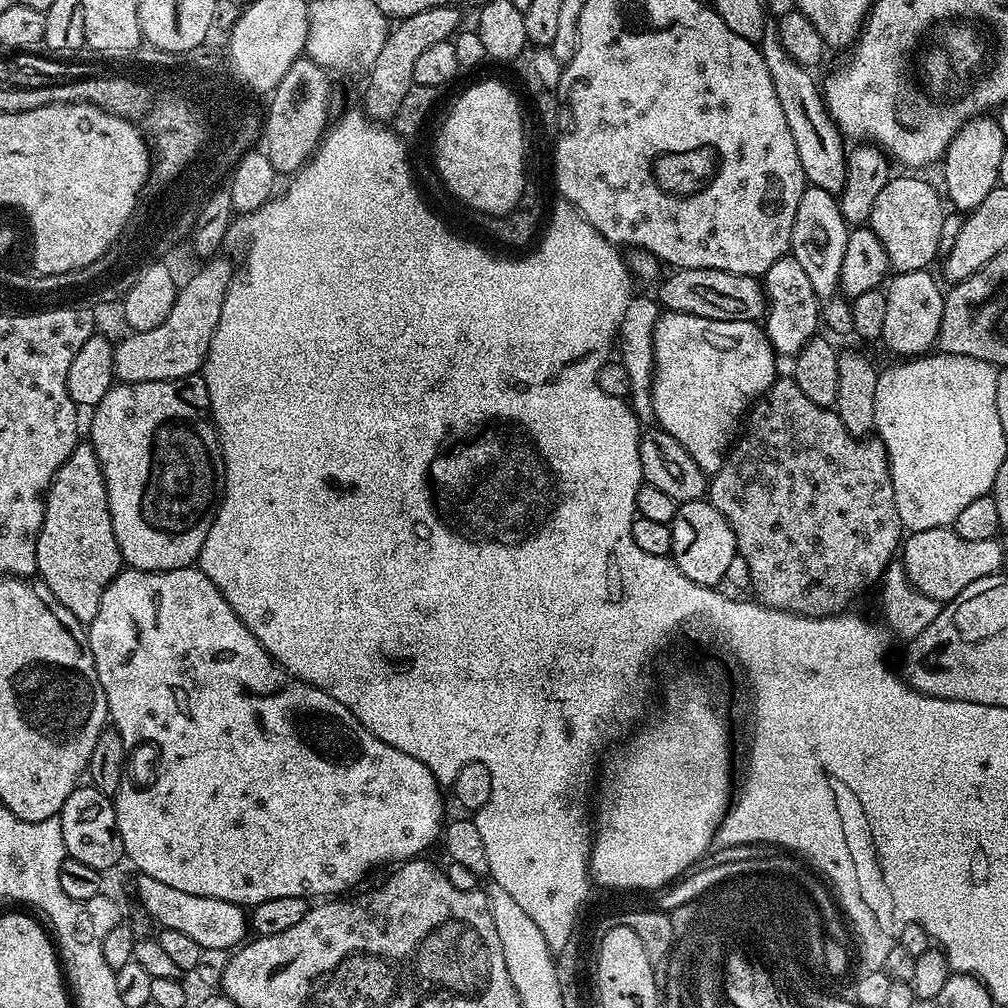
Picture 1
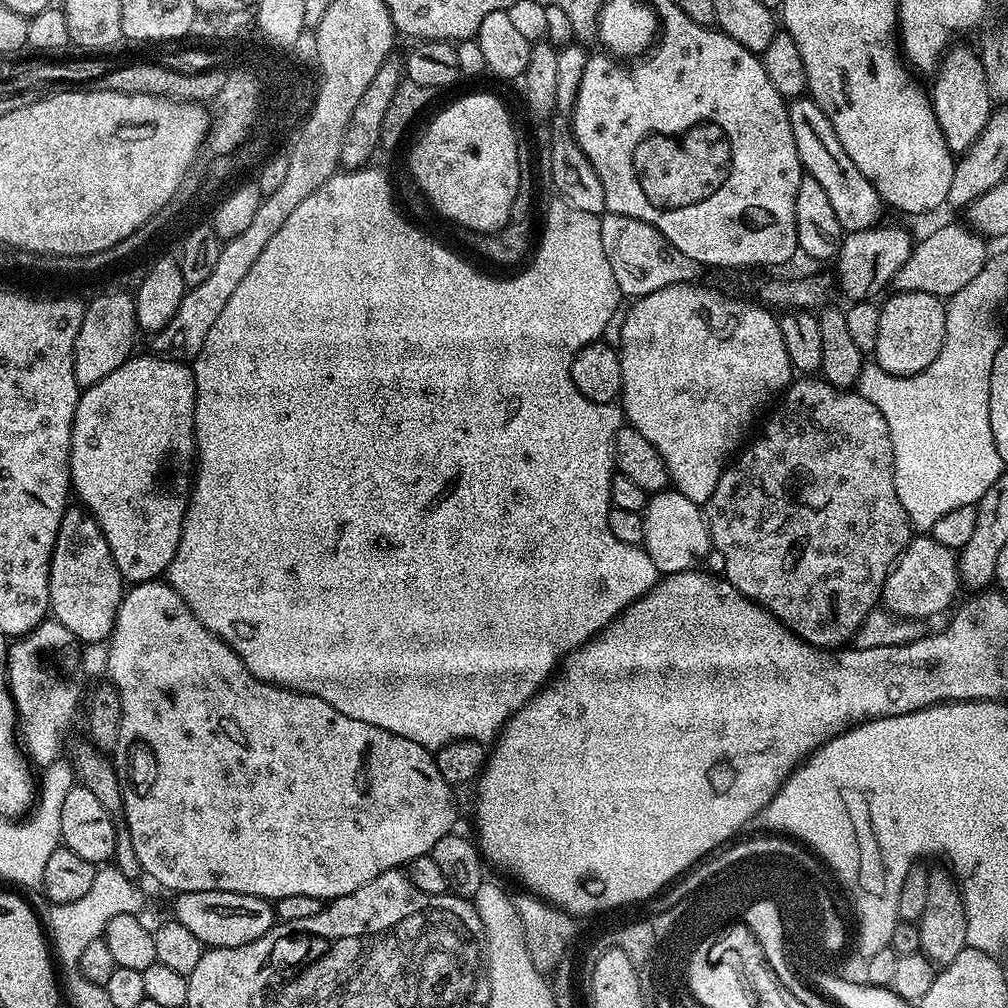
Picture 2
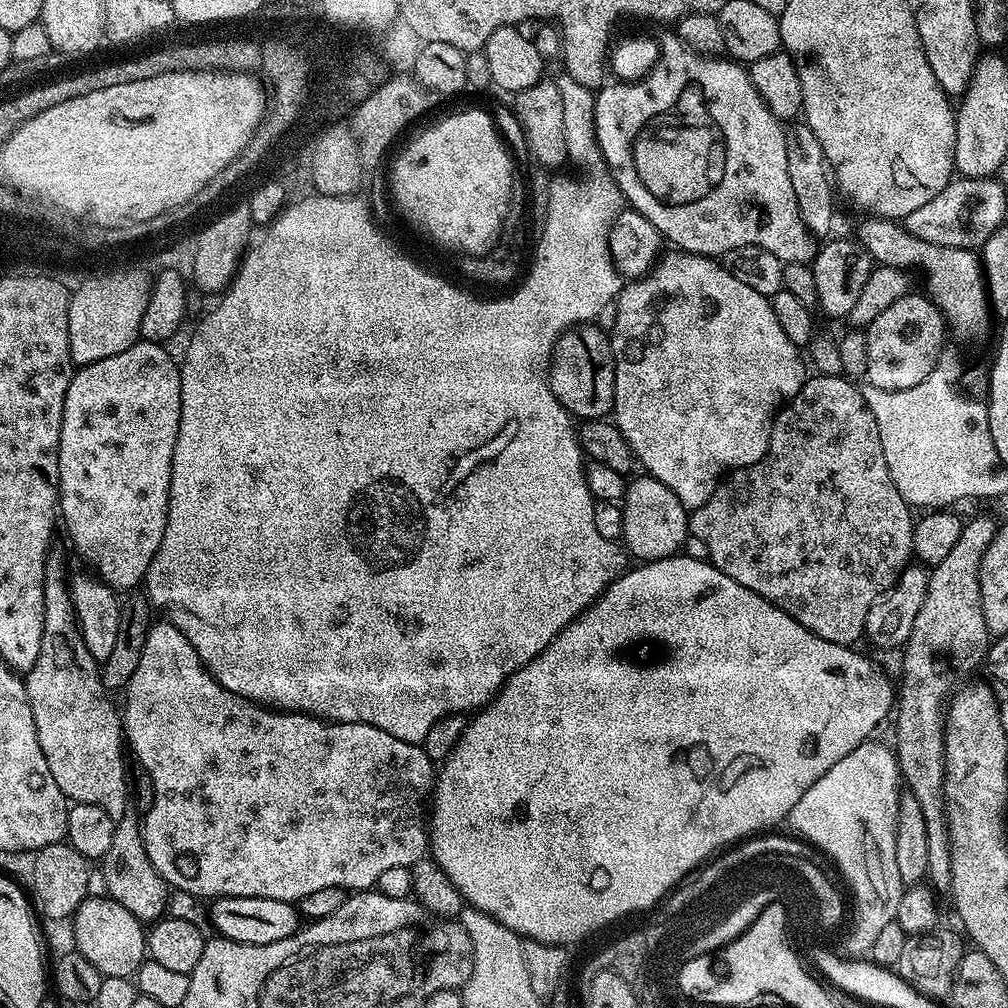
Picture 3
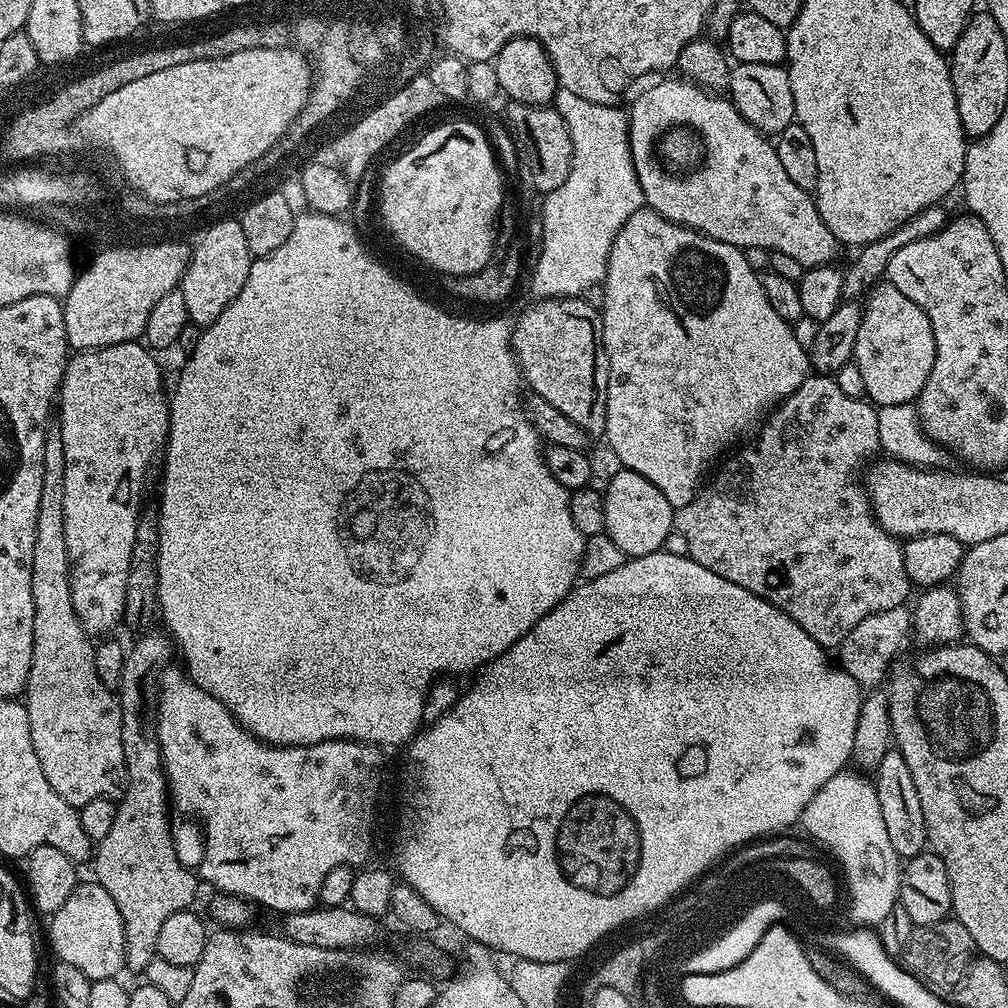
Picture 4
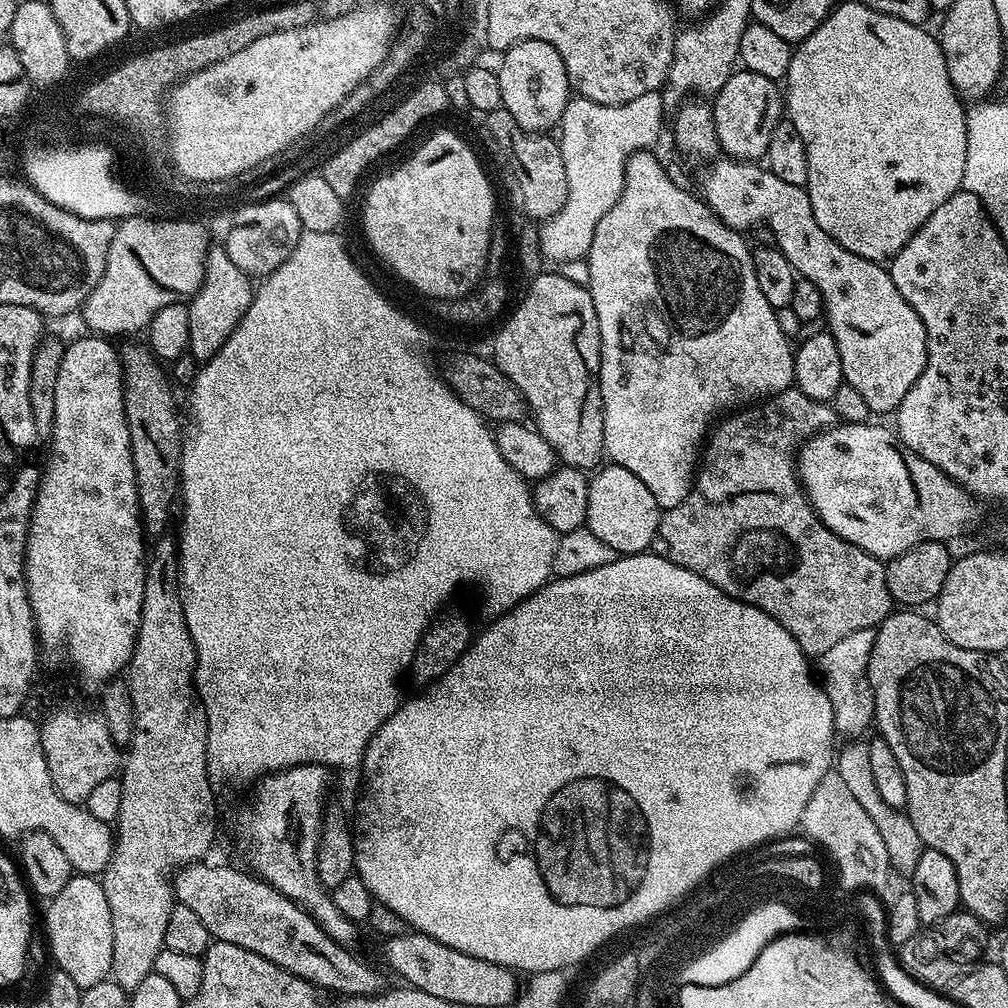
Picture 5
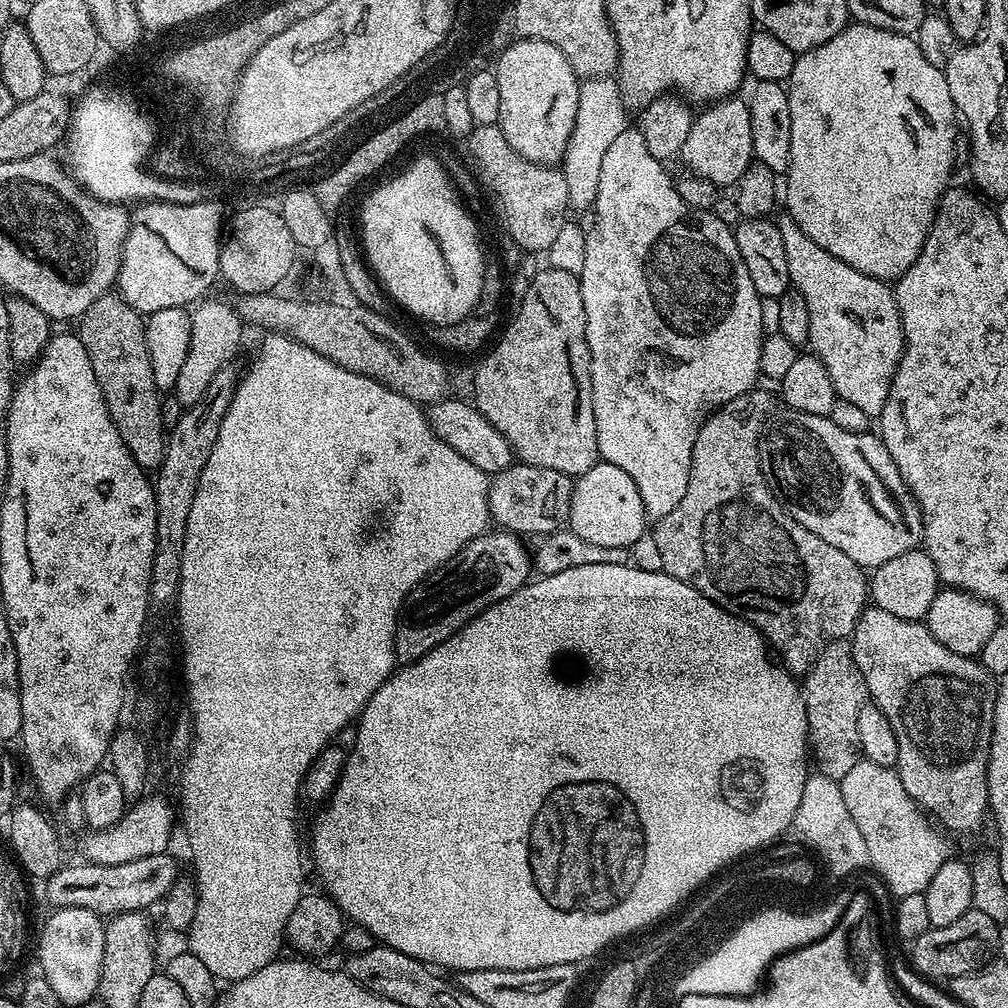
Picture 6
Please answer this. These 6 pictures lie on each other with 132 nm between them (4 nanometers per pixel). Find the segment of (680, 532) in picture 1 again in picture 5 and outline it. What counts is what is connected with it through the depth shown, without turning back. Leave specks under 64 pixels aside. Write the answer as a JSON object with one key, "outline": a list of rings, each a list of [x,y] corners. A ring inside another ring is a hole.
{"outline":[[[613,463],[607,467],[601,467],[595,473],[597,476],[589,479],[586,526],[618,554],[649,551],[651,540],[660,530],[662,509],[658,502],[654,502],[654,494],[650,494],[650,490],[646,490],[644,483],[634,478],[630,470]]]}

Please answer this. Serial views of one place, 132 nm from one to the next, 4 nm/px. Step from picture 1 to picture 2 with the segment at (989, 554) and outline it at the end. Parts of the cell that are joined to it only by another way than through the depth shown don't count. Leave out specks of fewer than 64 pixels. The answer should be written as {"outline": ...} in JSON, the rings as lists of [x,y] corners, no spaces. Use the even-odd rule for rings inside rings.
{"outline":[[[920,534],[909,540],[904,553],[889,570],[884,583],[882,604],[893,616],[927,621],[928,616],[936,616],[948,607],[953,607],[952,599],[961,586],[957,553],[942,546],[942,542],[932,539],[931,535]]]}

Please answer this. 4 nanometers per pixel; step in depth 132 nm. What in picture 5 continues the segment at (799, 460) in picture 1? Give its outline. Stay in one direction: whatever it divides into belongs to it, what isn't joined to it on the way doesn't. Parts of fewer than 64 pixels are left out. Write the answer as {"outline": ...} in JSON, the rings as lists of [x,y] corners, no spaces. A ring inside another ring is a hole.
{"outline":[[[794,386],[782,390],[776,396],[769,396],[767,400],[757,403],[755,406],[748,406],[743,410],[736,410],[725,415],[711,429],[710,435],[707,437],[706,447],[703,449],[702,459],[699,461],[696,478],[692,481],[692,488],[688,491],[688,497],[682,502],[678,502],[678,506],[667,509],[661,515],[658,533],[666,540],[669,560],[673,560],[675,564],[686,570],[694,570],[694,574],[698,574],[698,578],[706,578],[706,582],[710,582],[714,586],[718,586],[718,590],[730,594],[730,598],[741,600],[750,606],[758,606],[763,612],[770,614],[770,618],[782,622],[782,626],[786,626],[786,630],[790,630],[794,642],[798,642],[798,646],[804,651],[804,655],[809,658],[819,658],[822,654],[826,654],[826,650],[830,650],[830,646],[836,645],[841,638],[846,638],[846,634],[854,634],[854,630],[876,628],[894,611],[894,601],[890,590],[886,586],[885,561],[866,554],[866,550],[838,538],[838,534],[834,534],[834,530],[826,527],[818,518],[816,511],[813,510],[812,503],[808,501],[808,496],[800,487],[796,474],[795,463],[798,455],[798,445],[802,438],[816,436],[825,428],[833,427],[837,420],[836,411],[829,401],[806,398],[806,394],[802,394],[802,390],[798,390]]]}

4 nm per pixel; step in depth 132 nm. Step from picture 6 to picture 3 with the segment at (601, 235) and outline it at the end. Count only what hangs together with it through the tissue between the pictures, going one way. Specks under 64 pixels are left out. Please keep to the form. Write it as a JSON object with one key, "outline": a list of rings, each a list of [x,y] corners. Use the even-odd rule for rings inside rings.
{"outline":[[[672,250],[672,253],[661,255],[658,263],[652,271],[640,279],[633,279],[621,287],[620,295],[614,301],[616,305],[616,317],[610,333],[612,342],[612,357],[616,363],[616,377],[614,378],[614,402],[612,403],[611,415],[614,417],[616,428],[626,438],[630,450],[634,450],[639,467],[647,475],[654,477],[662,486],[666,486],[682,502],[686,509],[702,506],[714,494],[714,490],[720,485],[725,475],[738,468],[754,466],[763,456],[768,453],[770,446],[770,434],[777,412],[788,401],[793,400],[802,390],[806,379],[804,373],[805,357],[801,349],[786,338],[782,325],[778,318],[774,318],[772,301],[738,282],[731,274],[731,270],[724,267],[719,259],[710,256],[695,256],[693,252],[681,252]]]}

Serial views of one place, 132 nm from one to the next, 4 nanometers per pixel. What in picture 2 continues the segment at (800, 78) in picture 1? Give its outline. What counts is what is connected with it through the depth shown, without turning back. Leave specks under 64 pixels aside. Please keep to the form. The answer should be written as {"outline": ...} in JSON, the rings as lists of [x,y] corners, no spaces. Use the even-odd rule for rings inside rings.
{"outline":[[[807,94],[795,97],[788,104],[788,121],[794,134],[800,167],[814,178],[814,182],[818,182],[818,186],[822,186],[822,190],[826,190],[841,229],[855,230],[879,225],[882,220],[880,215],[886,211],[884,199],[868,181],[866,174],[862,174],[862,170],[854,166],[854,158],[850,158],[846,150],[842,150],[842,142],[838,142],[838,134],[834,134],[834,126],[830,118],[826,118],[822,106],[818,106],[818,102]]]}

